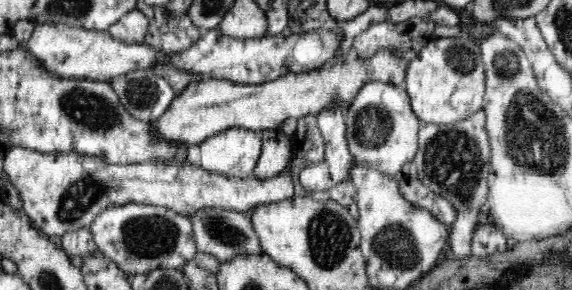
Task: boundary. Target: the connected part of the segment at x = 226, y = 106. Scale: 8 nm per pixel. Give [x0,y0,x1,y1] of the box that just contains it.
[151,49,409,146]

